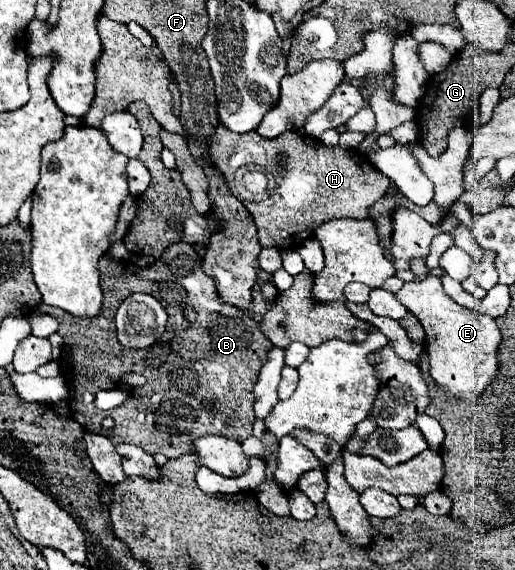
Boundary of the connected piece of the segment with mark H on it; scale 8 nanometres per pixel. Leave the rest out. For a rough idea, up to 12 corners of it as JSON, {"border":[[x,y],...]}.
{"border":[[217,124],[205,160],[259,244],[367,218],[391,186],[357,150]]}

